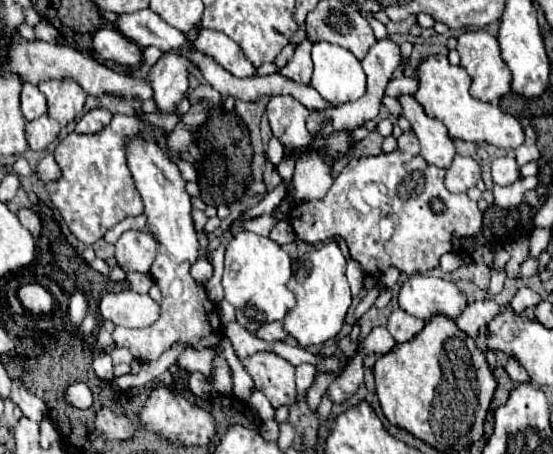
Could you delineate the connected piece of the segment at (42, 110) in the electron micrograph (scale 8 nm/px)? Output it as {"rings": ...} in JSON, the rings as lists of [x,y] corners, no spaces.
{"rings":[[[23,83],[21,89],[21,111],[27,121],[33,121],[47,113],[47,101],[45,95],[31,83]]]}

